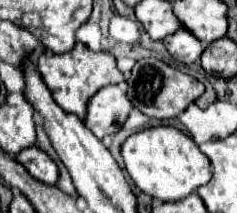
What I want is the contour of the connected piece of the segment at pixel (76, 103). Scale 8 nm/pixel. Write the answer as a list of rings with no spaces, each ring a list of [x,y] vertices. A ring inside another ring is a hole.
[[[76,42],[74,50],[64,52],[64,54],[54,54],[54,52],[44,52],[38,58],[38,72],[44,80],[44,84],[48,86],[48,90],[52,92],[54,102],[64,108],[64,112],[68,114],[76,114],[80,120],[84,120],[86,116],[86,106],[88,100],[104,86],[108,84],[122,84],[122,72],[116,68],[116,60],[114,56],[110,56],[108,52],[90,52],[84,44]]]

